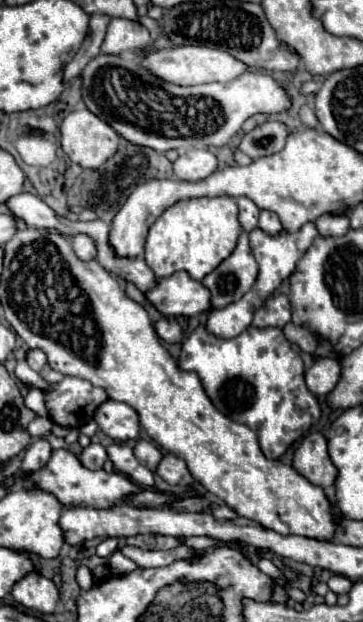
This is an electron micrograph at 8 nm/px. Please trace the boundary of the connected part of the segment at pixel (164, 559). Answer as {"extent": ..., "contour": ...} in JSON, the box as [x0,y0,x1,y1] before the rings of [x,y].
{"extent":[120,546,194,568],"contour":[[[122,546],[120,552],[124,556],[128,556],[130,560],[134,560],[140,568],[168,566],[168,564],[172,564],[178,558],[194,556],[192,548],[186,548],[186,546],[178,546],[174,550],[140,550],[140,548],[132,548],[132,546]]]}

